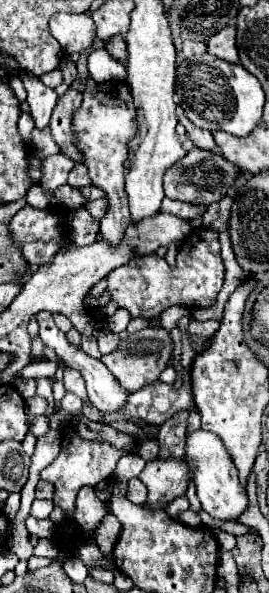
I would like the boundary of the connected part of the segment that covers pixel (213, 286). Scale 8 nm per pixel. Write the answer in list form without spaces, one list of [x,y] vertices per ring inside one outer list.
[[[196,228],[184,240],[176,254],[176,266],[170,268],[164,258],[156,253],[136,256],[108,274],[108,292],[132,317],[155,317],[172,306],[182,304],[188,308],[210,308],[224,282],[224,264],[220,258],[218,230]]]

